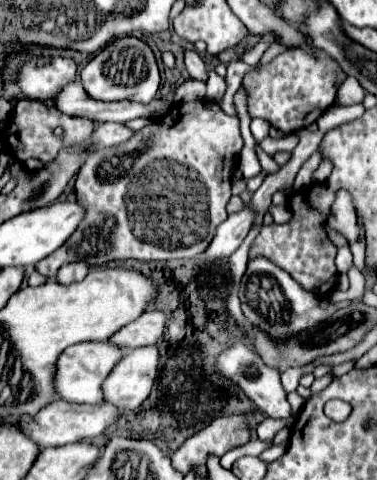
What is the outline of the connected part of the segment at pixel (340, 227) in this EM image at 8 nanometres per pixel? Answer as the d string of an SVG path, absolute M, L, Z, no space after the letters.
M338 193L334 205L332 205L332 215L328 219L328 225L342 233L348 243L356 243L360 239L360 229L356 225L356 215L354 215L354 207L352 207L352 201L350 201L350 195L348 193Z

